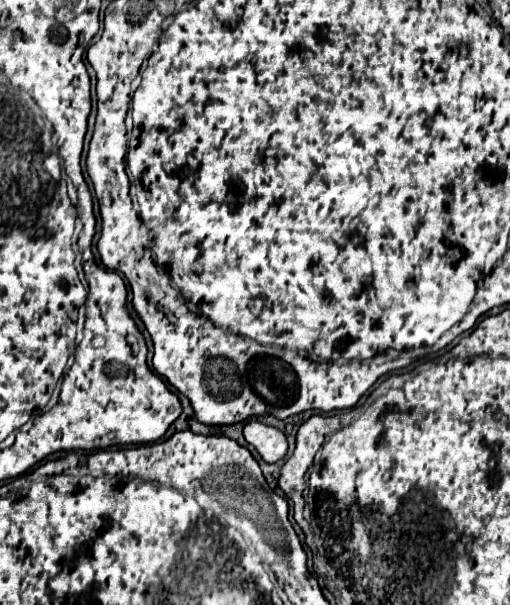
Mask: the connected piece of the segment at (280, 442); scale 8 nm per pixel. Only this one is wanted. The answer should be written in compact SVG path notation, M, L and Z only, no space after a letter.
M254 418L248 420L242 434L244 434L246 442L252 444L258 450L258 454L262 456L262 460L268 464L284 458L284 454L288 450L286 436L278 428L266 426L260 420L254 420Z

